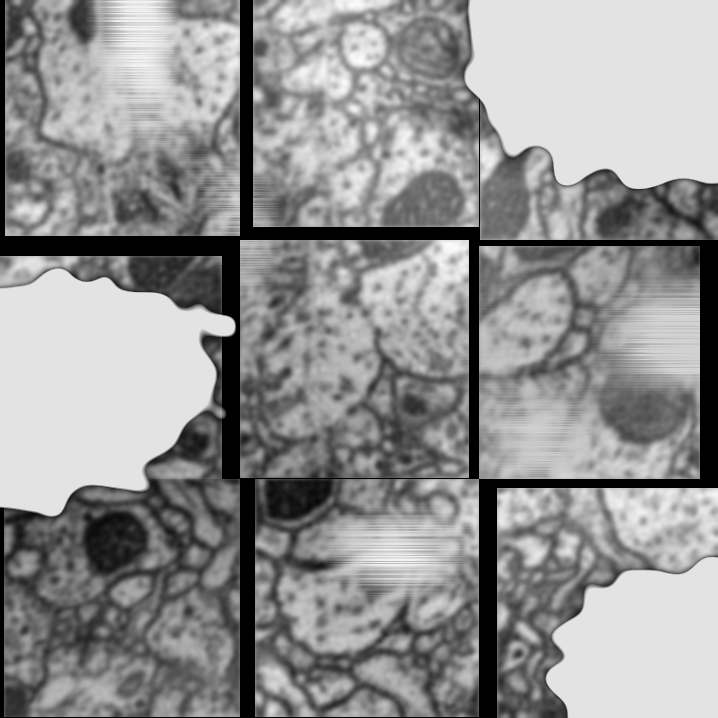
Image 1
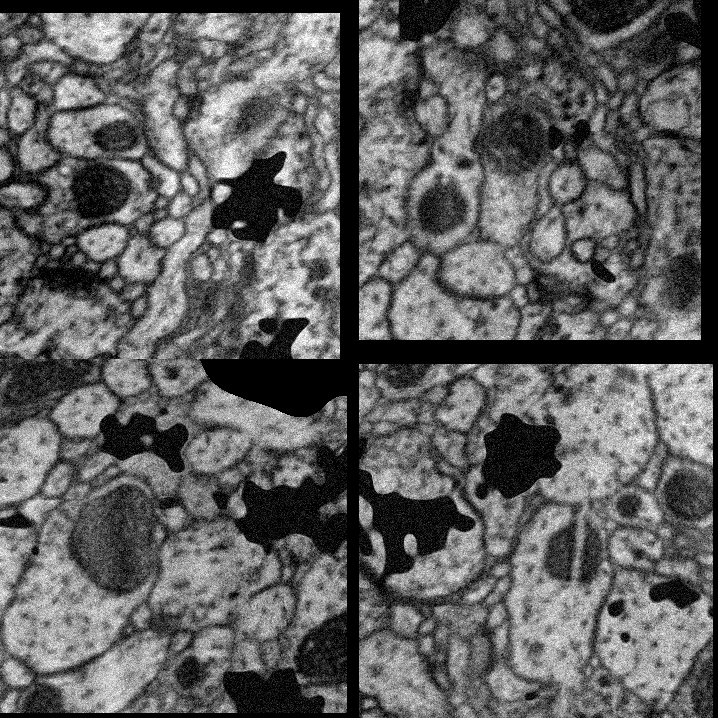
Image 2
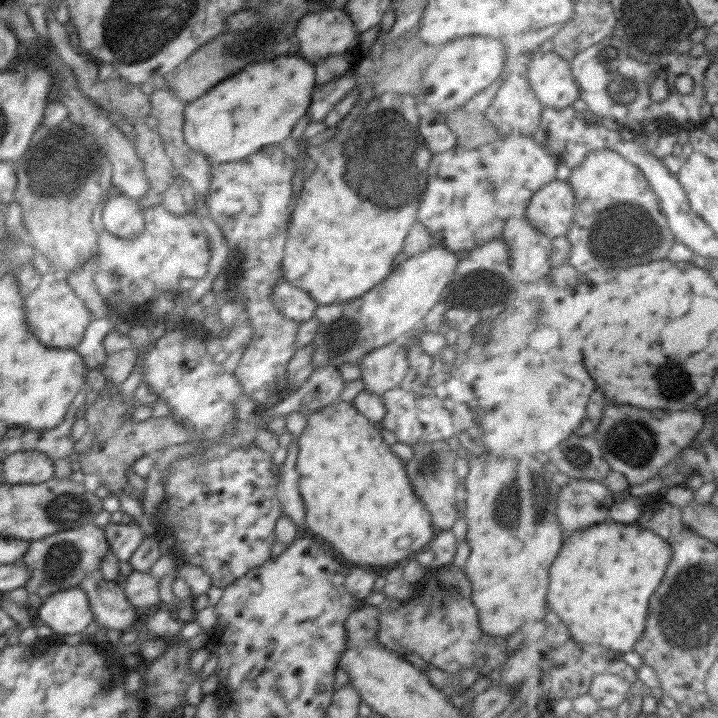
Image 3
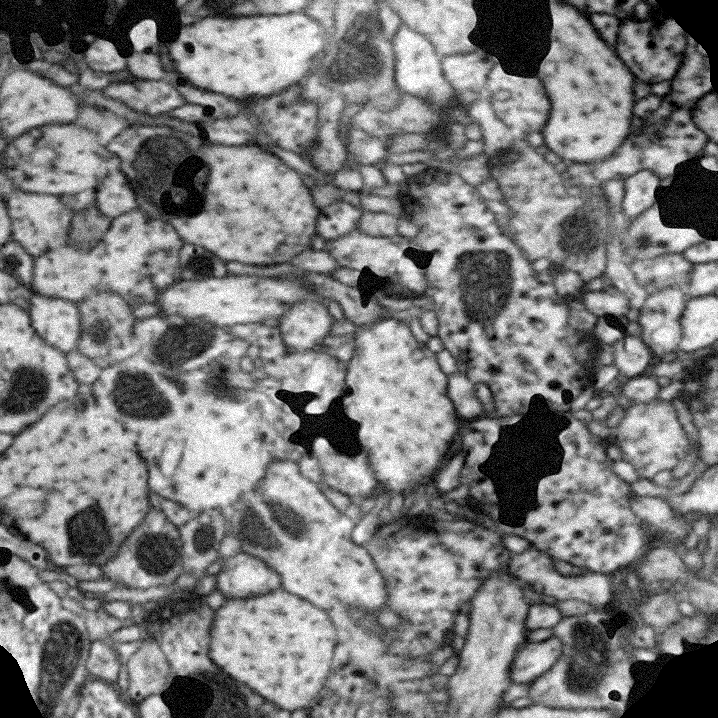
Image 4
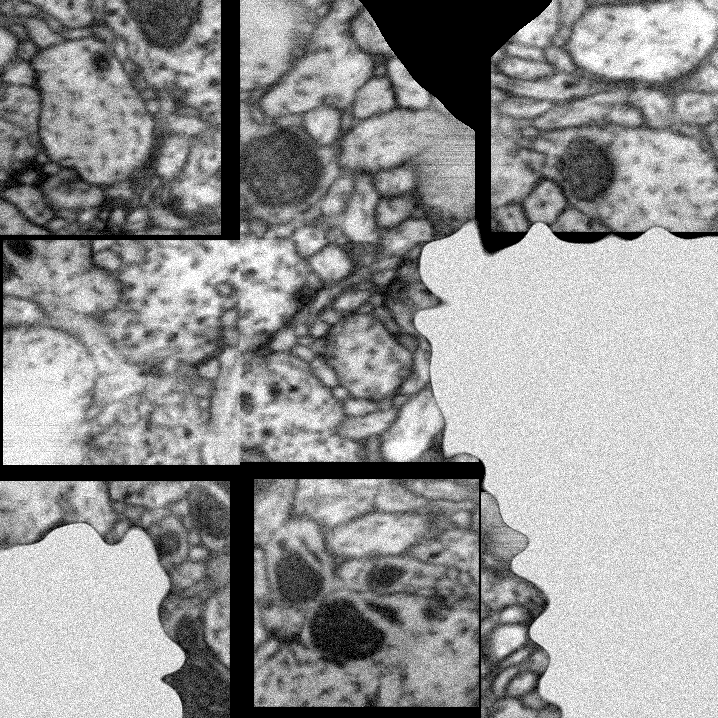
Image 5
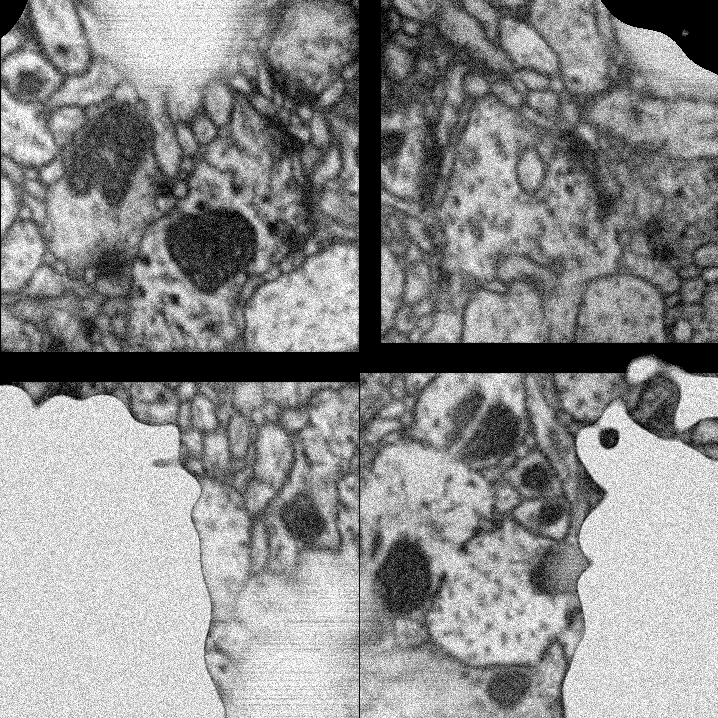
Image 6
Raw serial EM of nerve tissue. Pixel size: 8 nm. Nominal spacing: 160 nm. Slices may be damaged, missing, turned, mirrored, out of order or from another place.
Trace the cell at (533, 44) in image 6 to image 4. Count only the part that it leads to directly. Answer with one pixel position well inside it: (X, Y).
(532, 661)

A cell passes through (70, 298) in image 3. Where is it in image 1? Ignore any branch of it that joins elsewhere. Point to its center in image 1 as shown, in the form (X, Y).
(339, 534)

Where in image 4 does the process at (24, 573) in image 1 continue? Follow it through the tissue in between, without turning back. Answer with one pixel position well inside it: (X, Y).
(707, 277)

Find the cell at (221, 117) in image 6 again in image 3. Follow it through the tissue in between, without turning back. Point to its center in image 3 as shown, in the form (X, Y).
(140, 590)

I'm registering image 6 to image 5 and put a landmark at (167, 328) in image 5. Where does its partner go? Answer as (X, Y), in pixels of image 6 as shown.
(559, 207)

